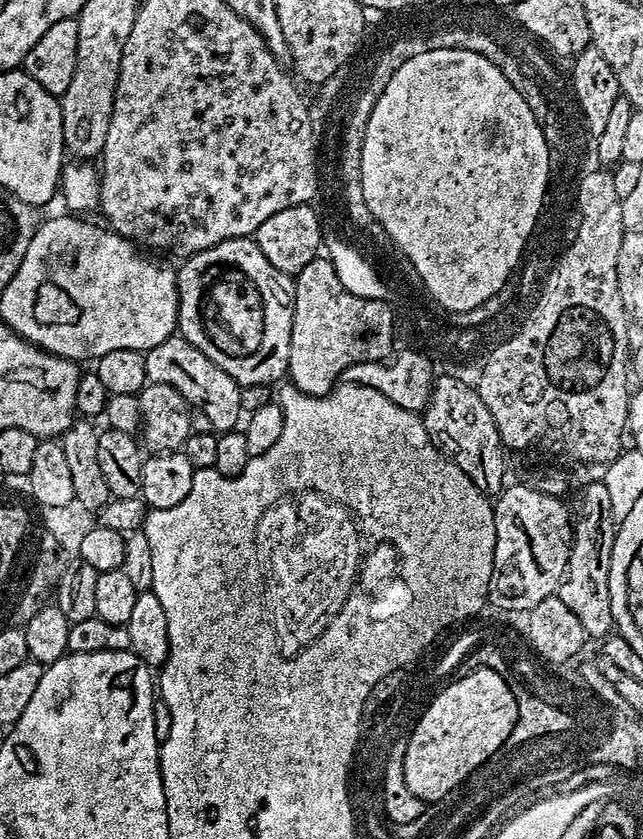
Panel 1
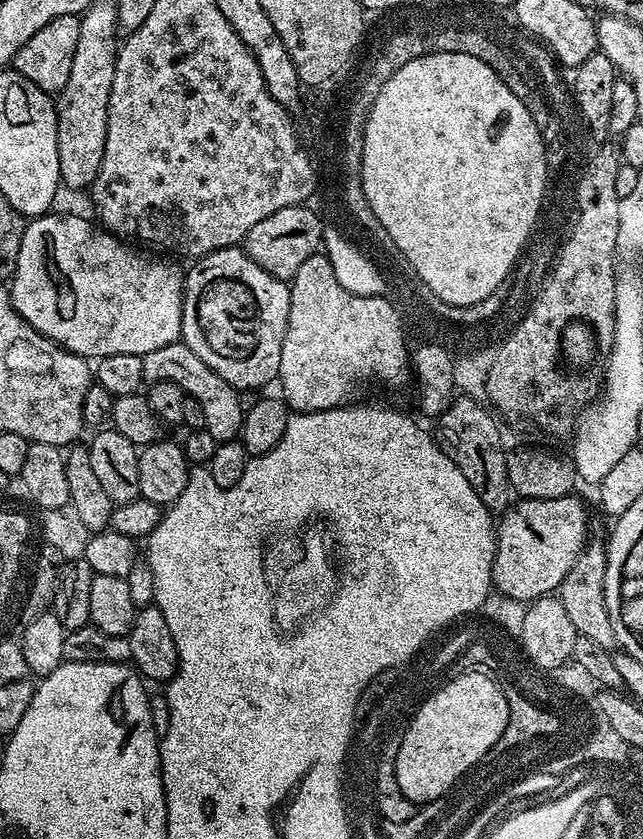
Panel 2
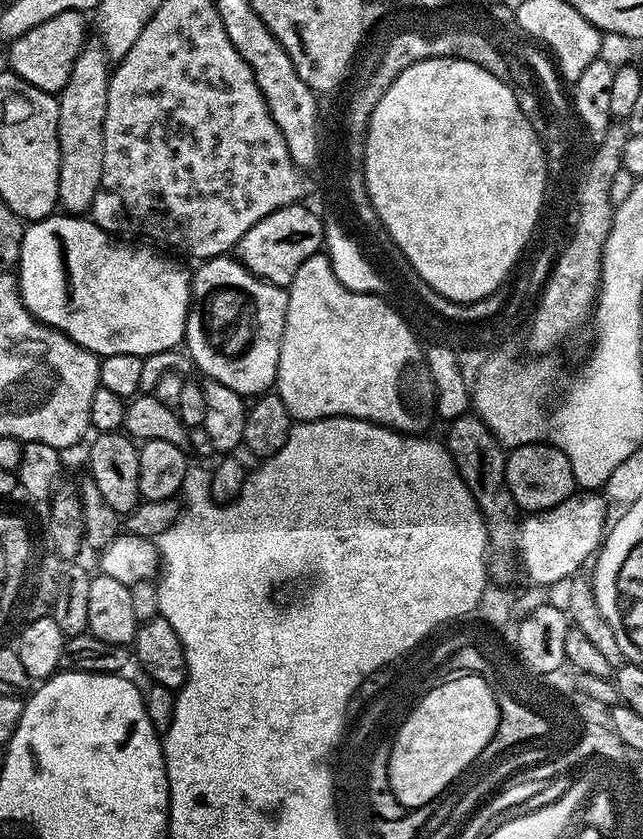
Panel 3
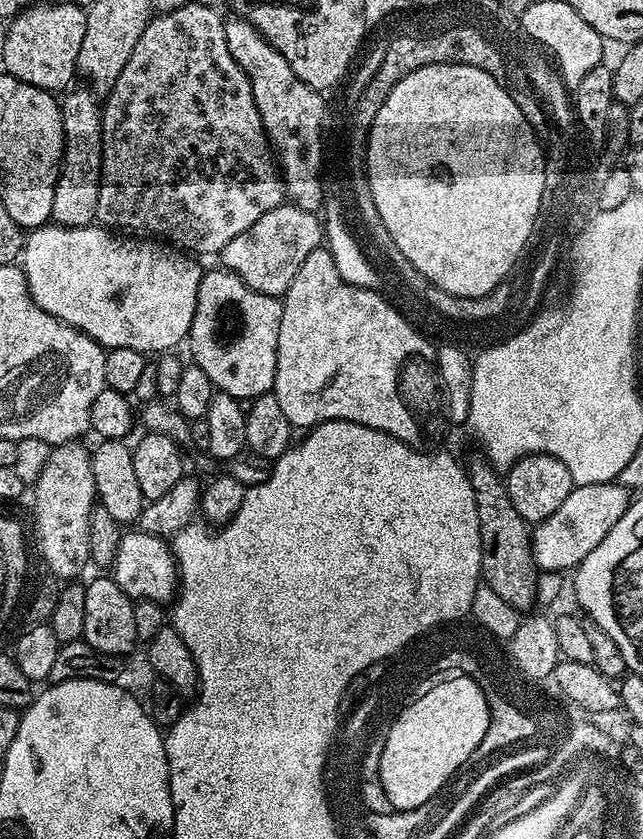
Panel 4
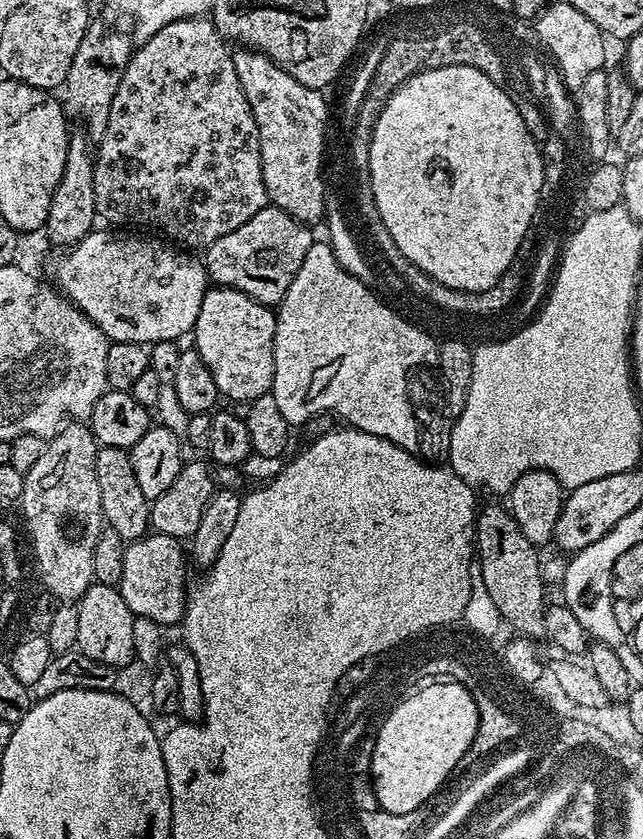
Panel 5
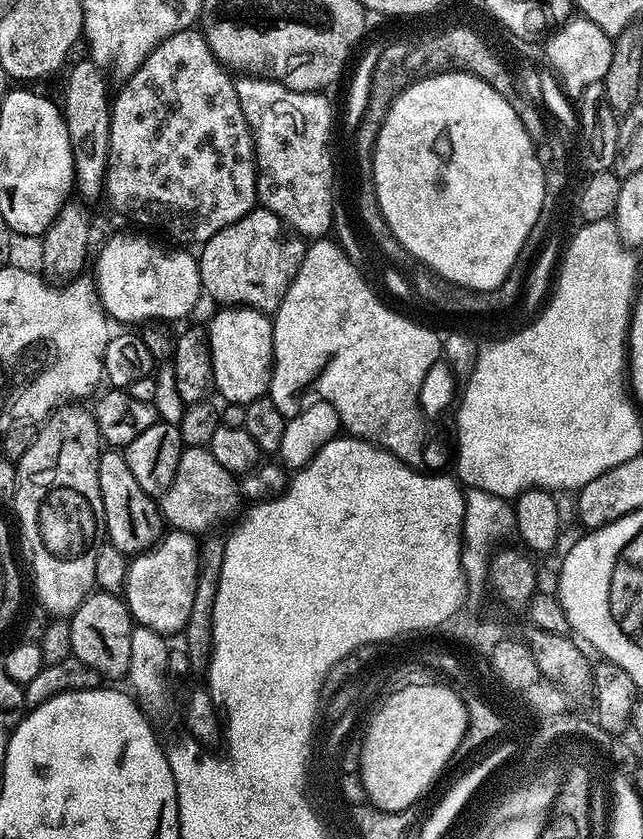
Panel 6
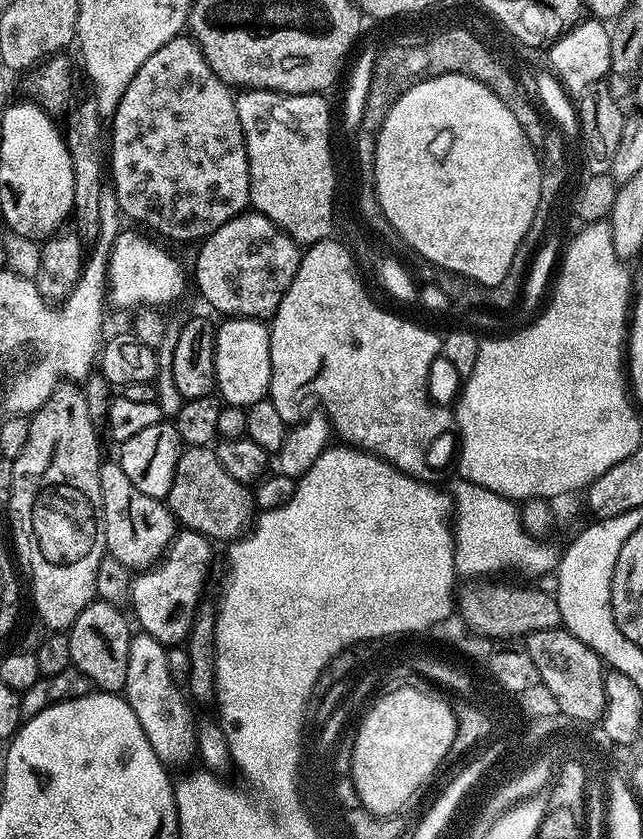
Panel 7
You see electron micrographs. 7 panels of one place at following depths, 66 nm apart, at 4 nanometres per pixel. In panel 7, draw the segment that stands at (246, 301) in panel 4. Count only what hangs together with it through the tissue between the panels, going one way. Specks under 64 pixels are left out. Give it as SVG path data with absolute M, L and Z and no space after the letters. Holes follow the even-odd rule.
M246 316L221 319L216 334L216 388L225 405L247 409L249 404L265 399L272 387L274 369L270 366L270 328L263 320L249 320Z

